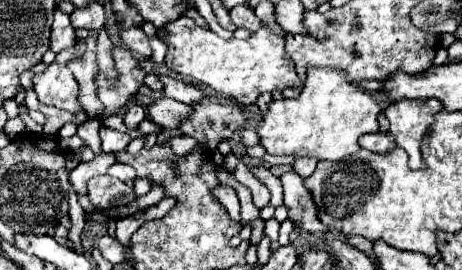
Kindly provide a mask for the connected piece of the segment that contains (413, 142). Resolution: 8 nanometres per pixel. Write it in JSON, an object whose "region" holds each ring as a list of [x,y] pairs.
{"region":[[[404,99],[392,103],[384,113],[390,121],[390,133],[396,137],[396,145],[408,153],[408,166],[418,170],[424,167],[420,141],[426,137],[434,115],[444,105],[438,99]]]}

